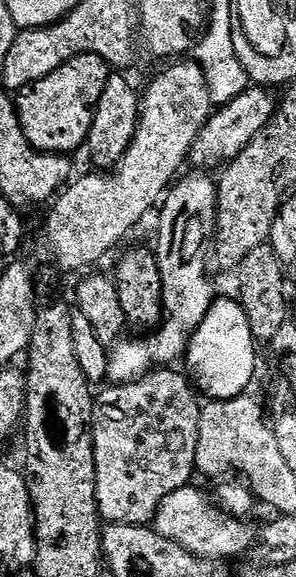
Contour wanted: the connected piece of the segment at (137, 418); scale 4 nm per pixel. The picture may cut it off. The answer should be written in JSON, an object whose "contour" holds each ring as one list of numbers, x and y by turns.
{"contour":[[164,366,148,372,132,384,107,386,102,389,103,393,98,393,93,446,97,506,104,521,112,524,150,525,163,500,174,491,188,487,192,483,191,475,196,475,195,455,199,437,201,400,192,381,182,371,171,371,175,370]]}

